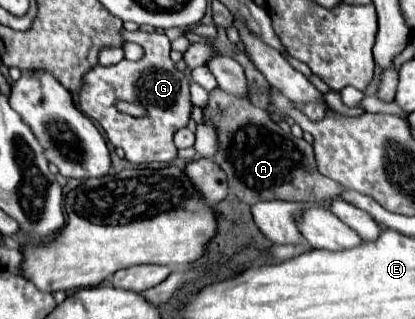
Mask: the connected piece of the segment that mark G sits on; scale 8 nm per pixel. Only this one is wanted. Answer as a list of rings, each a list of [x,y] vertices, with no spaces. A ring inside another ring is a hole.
[[[130,32],[128,38],[138,40],[146,54],[136,60],[120,60],[114,66],[94,66],[82,78],[82,88],[78,92],[80,110],[96,120],[108,140],[116,148],[124,148],[126,160],[130,162],[170,162],[176,158],[176,146],[172,136],[176,130],[188,126],[192,114],[190,98],[190,78],[176,68],[170,60],[170,40],[164,32]],[[120,100],[140,102],[148,114],[128,116],[116,108]]]

